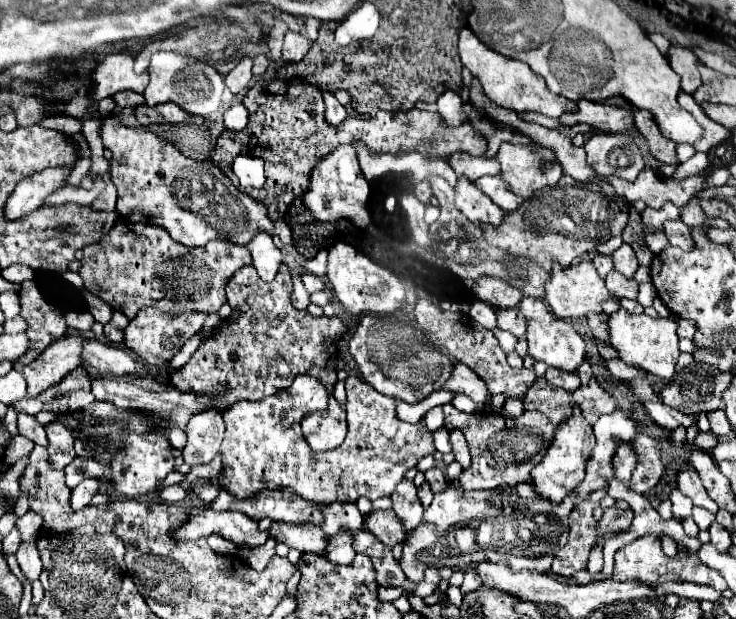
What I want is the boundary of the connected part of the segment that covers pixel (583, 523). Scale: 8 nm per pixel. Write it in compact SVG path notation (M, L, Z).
M586 498L570 512L570 534L568 544L554 556L552 572L558 576L572 576L574 572L580 572L588 564L590 548L596 540L596 520L592 516L594 508L598 506L596 500Z

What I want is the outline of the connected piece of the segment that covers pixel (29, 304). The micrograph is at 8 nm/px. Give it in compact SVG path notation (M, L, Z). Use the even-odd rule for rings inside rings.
M32 280L22 282L20 290L20 316L26 320L28 330L28 352L20 356L18 362L30 364L44 352L46 346L50 346L54 340L62 338L68 330L64 322L64 312L48 303L42 294L38 294L38 288L34 286Z

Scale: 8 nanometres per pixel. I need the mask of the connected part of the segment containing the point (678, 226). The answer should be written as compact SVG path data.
M666 220L664 222L664 234L668 236L670 244L680 246L684 250L690 250L694 246L692 238L690 238L690 228L682 222L682 220Z

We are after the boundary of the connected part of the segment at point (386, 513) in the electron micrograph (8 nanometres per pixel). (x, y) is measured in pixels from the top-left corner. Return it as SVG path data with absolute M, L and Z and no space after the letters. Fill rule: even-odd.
M372 510L364 514L364 528L370 530L378 540L382 540L382 544L390 548L406 540L402 524L392 510Z

